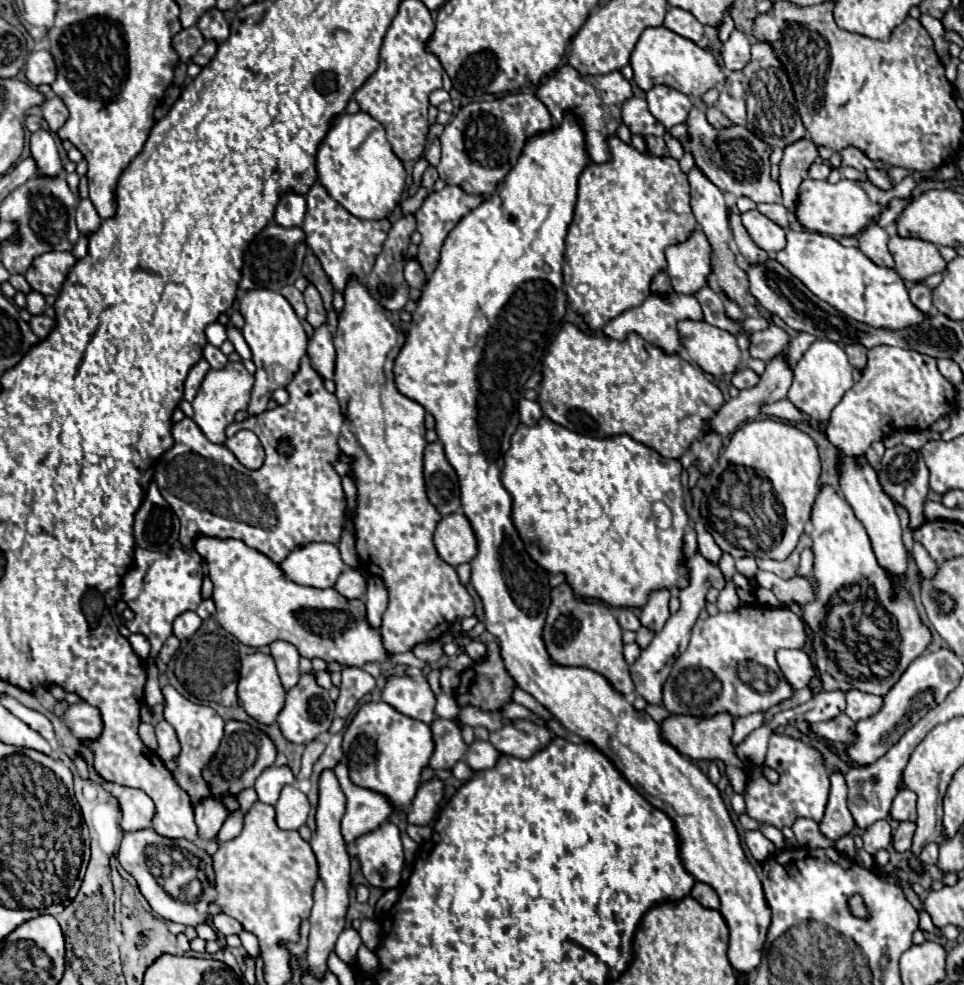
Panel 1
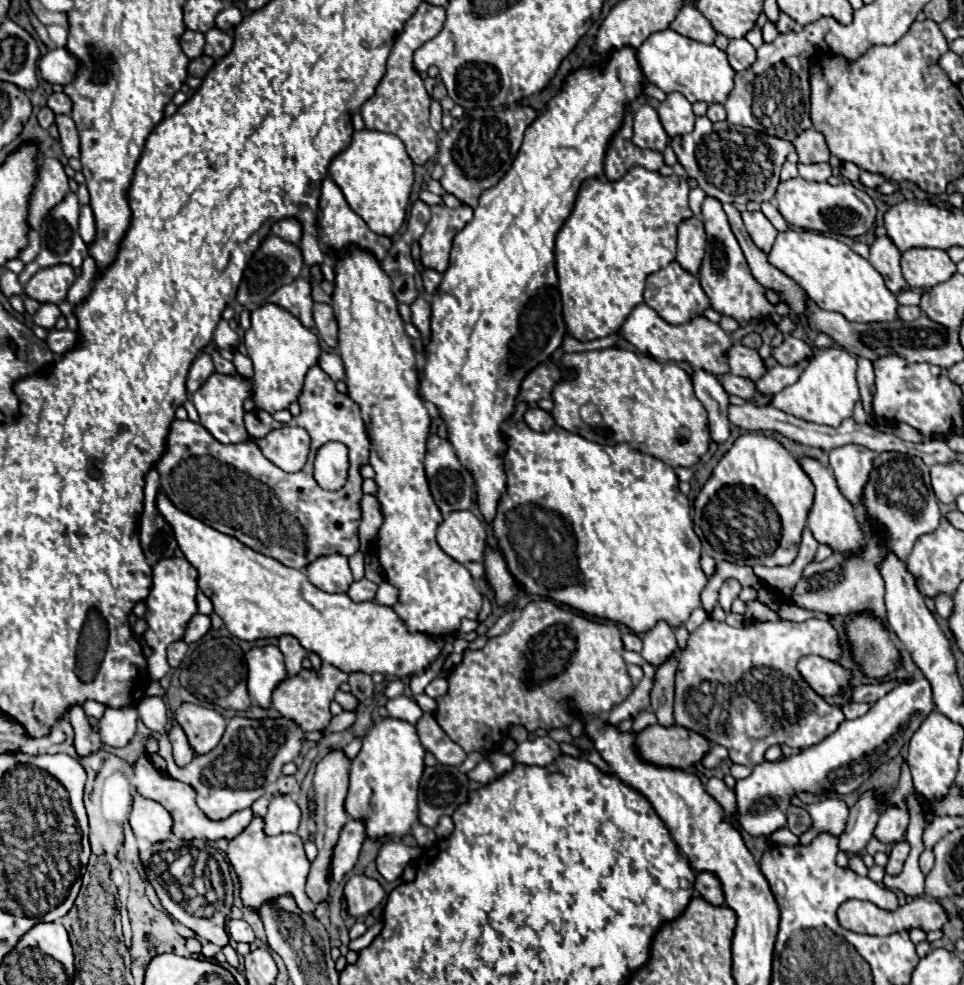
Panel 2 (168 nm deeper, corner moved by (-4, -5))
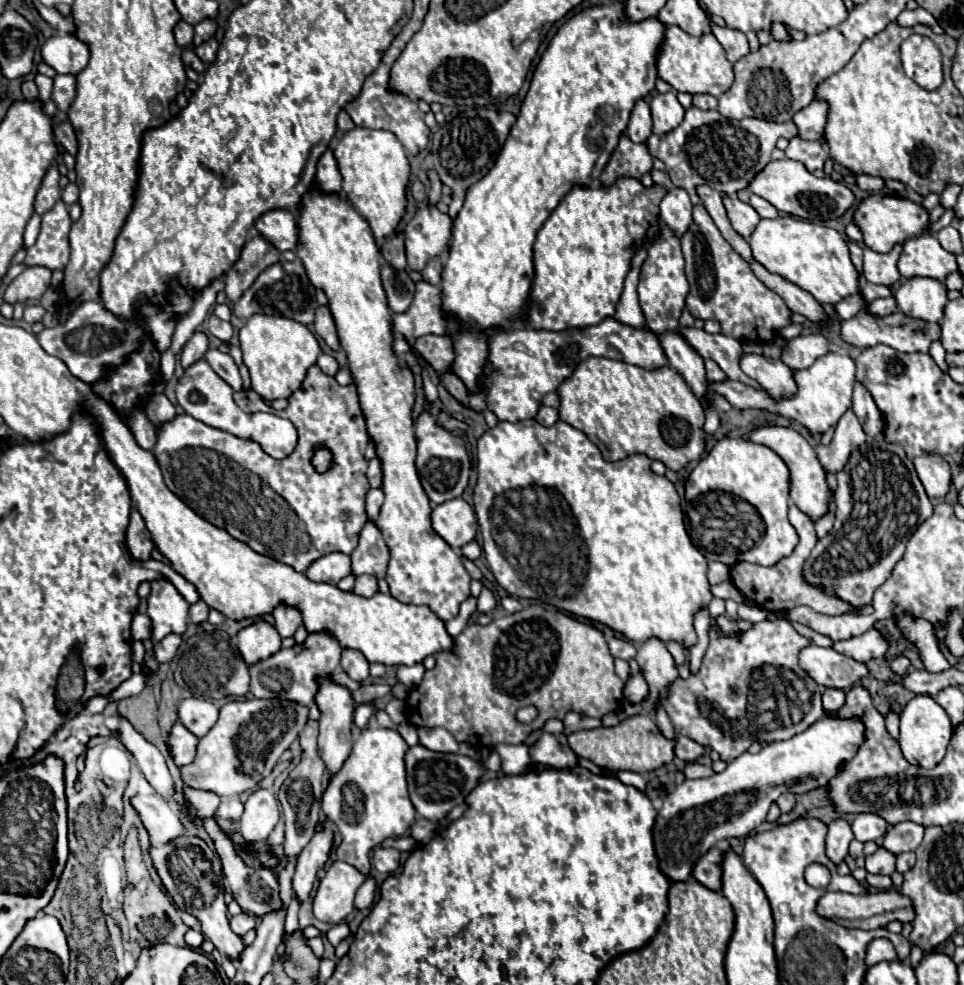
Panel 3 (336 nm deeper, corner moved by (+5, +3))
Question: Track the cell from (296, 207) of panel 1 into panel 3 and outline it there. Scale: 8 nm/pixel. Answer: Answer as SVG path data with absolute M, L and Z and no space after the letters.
M277 208L261 214L255 220L255 228L281 252L297 248L297 222L289 210Z

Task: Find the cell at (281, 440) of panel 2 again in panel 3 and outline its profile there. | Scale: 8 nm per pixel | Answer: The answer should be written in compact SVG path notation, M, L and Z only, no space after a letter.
M197 360L189 368L185 368L185 372L179 378L179 384L175 388L175 394L177 394L177 402L183 406L183 410L189 416L193 416L195 420L201 420L207 426L231 432L239 438L251 438L251 440L259 442L263 446L263 450L273 458L285 458L287 454L291 454L291 450L297 444L297 430L289 420L279 418L275 414L263 414L263 412L247 414L247 412L243 412L233 402L231 386L227 386L227 382L223 382L205 360Z

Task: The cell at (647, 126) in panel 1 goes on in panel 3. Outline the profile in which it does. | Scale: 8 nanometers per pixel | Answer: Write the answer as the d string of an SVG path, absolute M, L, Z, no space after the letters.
M639 100L631 112L631 120L627 126L627 136L633 142L645 142L653 132L653 122L651 122L651 112L649 104L645 100Z

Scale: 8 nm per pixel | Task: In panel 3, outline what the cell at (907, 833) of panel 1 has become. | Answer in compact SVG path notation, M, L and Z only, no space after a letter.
M877 848L875 854L865 858L865 870L869 874L887 874L891 876L895 872L895 856L887 854L887 850Z

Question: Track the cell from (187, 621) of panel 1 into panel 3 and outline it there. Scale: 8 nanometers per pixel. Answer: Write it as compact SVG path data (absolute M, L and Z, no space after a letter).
M199 600L199 602L195 602L191 606L191 622L195 622L195 624L205 622L207 620L207 614L209 614L209 606L203 600Z

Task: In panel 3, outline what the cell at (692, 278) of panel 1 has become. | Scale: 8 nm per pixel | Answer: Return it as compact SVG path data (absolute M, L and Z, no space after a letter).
M671 188L659 204L659 220L671 226L677 236L683 236L691 224L691 208L689 194L683 188Z

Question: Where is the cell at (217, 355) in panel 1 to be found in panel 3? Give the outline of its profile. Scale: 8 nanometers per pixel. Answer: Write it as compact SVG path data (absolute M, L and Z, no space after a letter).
M207 350L205 352L205 360L211 364L211 368L233 388L233 390L243 390L243 380L239 374L237 364L233 362L233 358L225 352L219 350Z

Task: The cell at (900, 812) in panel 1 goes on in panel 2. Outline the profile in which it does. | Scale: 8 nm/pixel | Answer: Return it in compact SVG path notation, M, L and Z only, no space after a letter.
M890 806L882 816L880 822L874 830L874 836L880 838L884 844L894 844L904 840L906 834L906 826L910 822L908 810L900 808L900 806Z

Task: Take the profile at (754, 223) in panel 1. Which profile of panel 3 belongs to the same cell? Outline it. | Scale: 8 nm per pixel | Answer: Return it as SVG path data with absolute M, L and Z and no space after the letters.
M723 196L723 204L725 204L727 218L729 218L733 230L737 234L741 234L743 238L749 238L751 230L755 230L757 222L759 222L759 214L749 204L741 202L739 198Z

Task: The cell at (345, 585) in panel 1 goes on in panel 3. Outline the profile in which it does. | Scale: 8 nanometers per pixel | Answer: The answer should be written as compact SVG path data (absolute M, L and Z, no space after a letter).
M359 576L355 580L353 592L359 596L365 596L365 598L371 598L377 592L377 578L375 576Z

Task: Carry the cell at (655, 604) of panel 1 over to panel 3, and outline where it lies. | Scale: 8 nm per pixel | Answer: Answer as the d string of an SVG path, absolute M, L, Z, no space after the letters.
M649 638L647 642L639 644L637 658L641 666L641 674L649 684L649 694L641 702L645 712L655 712L655 708L661 704L661 698L667 694L673 680L677 680L677 668L673 664L671 654L667 652L665 644L657 638Z

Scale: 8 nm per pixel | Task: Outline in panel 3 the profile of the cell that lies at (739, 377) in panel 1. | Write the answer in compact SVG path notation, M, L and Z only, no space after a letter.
M705 360L705 374L707 374L707 380L711 382L721 382L725 378L723 370L719 370L719 366L715 366L715 362L711 360Z

